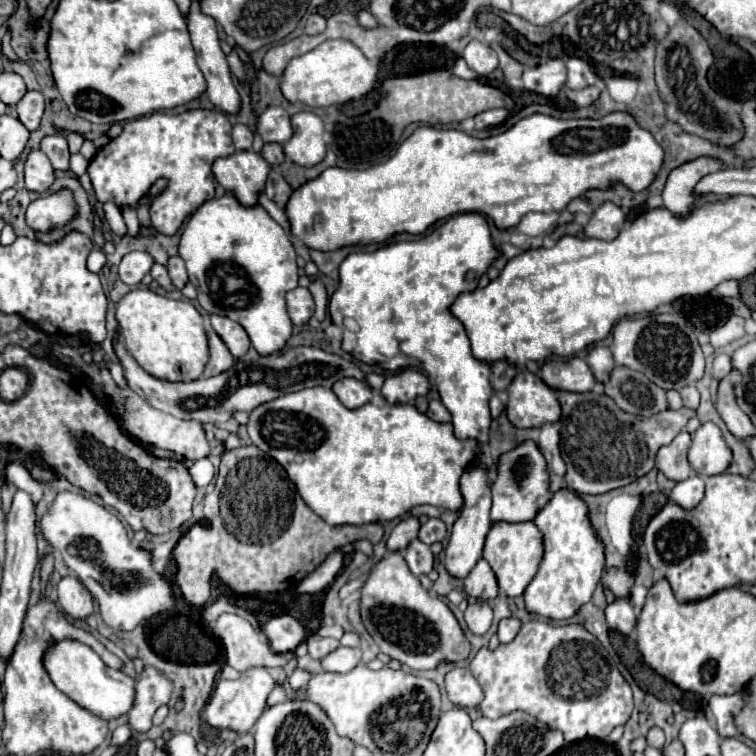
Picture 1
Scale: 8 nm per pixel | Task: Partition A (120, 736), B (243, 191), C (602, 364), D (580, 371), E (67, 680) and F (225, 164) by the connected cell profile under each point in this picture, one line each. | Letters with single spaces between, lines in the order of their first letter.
A
B F
C
D
E

